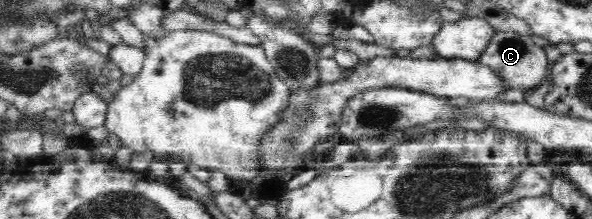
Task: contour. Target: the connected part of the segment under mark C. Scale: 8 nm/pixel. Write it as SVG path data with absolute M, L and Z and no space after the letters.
M498 32L488 49L478 58L477 62L483 63L491 69L495 76L501 79L503 90L512 88L524 90L526 94L532 93L542 82L548 79L552 63L547 59L545 50L533 42L530 36L521 36L515 32Z

